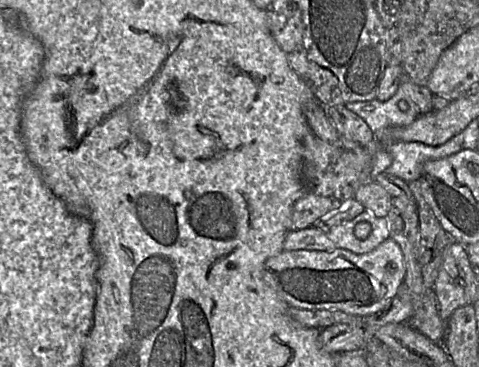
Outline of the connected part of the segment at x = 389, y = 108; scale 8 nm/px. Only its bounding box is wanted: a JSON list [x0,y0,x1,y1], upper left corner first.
[346,83,421,136]

